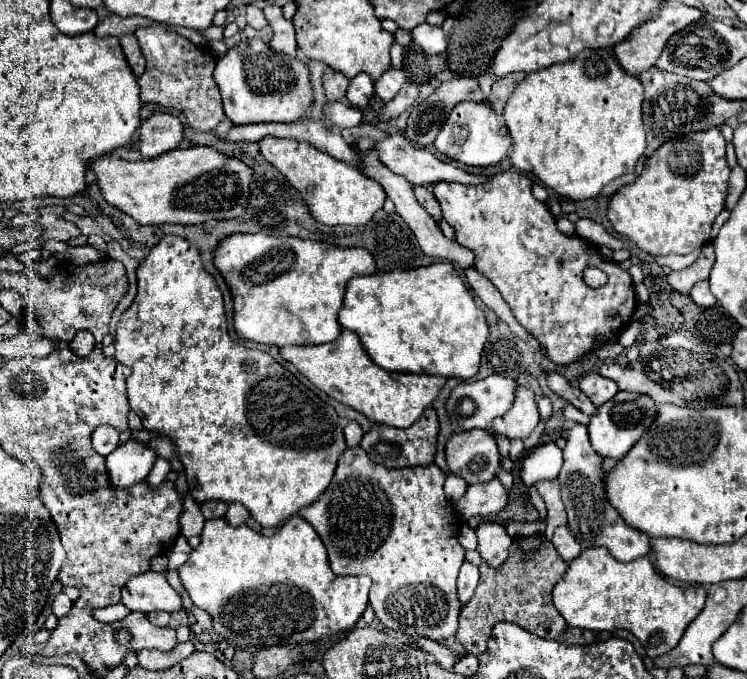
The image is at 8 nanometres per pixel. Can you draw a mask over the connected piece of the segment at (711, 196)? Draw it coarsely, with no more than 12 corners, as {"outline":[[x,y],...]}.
{"outline":[[721,131],[665,141],[607,217],[651,255],[711,239]]}

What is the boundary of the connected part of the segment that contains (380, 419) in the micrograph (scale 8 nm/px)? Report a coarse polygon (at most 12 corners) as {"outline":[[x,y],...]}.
{"outline":[[345,329],[281,347],[317,389],[375,423],[407,429],[445,383],[369,359]]}

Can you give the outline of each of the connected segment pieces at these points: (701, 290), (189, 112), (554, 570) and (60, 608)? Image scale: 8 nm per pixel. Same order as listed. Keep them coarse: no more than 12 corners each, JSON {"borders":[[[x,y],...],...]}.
{"borders":[[[707,281],[695,283],[689,297],[701,307],[715,305]],[[167,27],[135,31],[147,67],[143,103],[187,117],[195,131],[223,119],[207,47]],[[543,535],[519,537],[459,613],[457,639],[485,651],[497,621],[567,645],[551,591],[567,563]],[[61,591],[51,607],[57,617],[71,609],[73,601]]]}

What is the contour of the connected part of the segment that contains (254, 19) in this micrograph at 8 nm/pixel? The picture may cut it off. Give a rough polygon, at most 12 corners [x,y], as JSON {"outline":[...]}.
{"outline":[[247,7],[247,23],[263,29],[267,19],[259,7]]}

